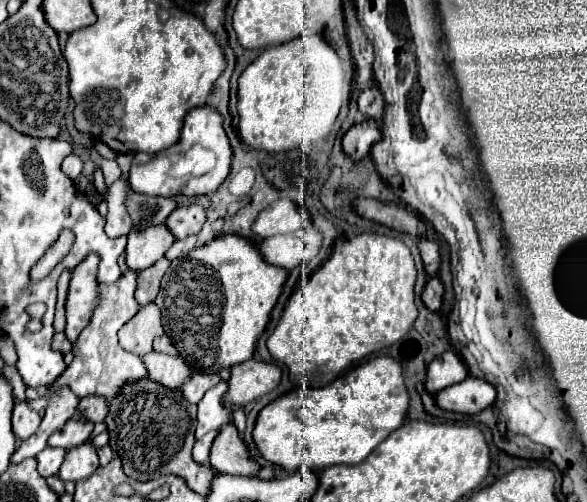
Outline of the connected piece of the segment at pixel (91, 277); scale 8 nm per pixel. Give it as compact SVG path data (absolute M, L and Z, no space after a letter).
M86 256L74 270L66 298L66 338L74 342L88 324L92 306L96 306L96 266L98 256Z

